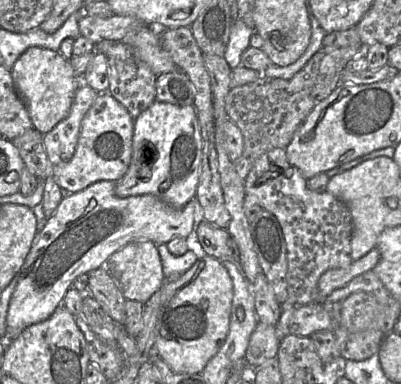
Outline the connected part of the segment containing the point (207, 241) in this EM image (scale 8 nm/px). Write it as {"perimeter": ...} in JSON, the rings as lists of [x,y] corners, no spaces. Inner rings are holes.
{"perimeter":[[[203,219],[197,228],[197,237],[207,255],[239,265],[238,247],[226,229]]]}

